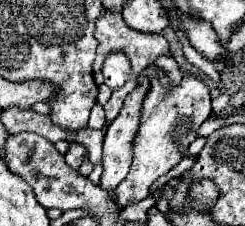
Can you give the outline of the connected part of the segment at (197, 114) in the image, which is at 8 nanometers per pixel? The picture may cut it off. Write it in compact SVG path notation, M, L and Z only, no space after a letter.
M184 75L182 81L176 85L172 83L166 89L160 79L152 79L152 87L142 105L142 121L134 141L134 161L126 175L126 179L116 187L120 207L126 207L134 199L144 199L150 191L150 185L164 173L168 173L176 163L180 163L188 145L196 139L196 131L210 115L210 89L198 77Z

